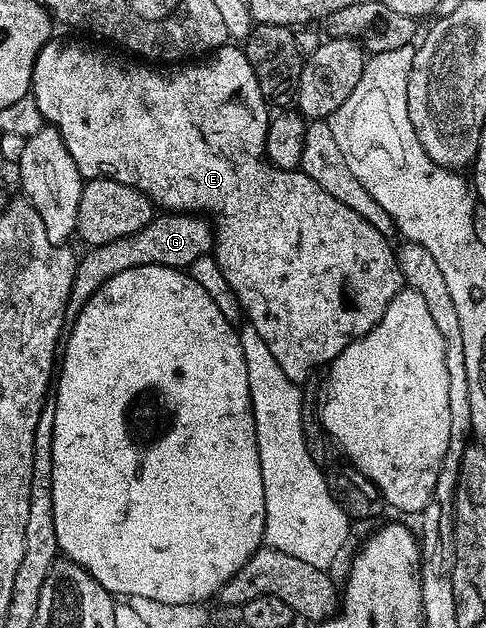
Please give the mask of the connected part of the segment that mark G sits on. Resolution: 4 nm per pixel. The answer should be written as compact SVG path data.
M165 213L154 218L139 233L123 237L102 247L86 250L77 260L77 272L71 297L69 298L69 311L76 313L100 287L111 277L123 273L132 267L146 267L159 265L160 267L176 267L189 269L196 259L210 254L213 245L213 236L210 226L202 218L187 214Z

